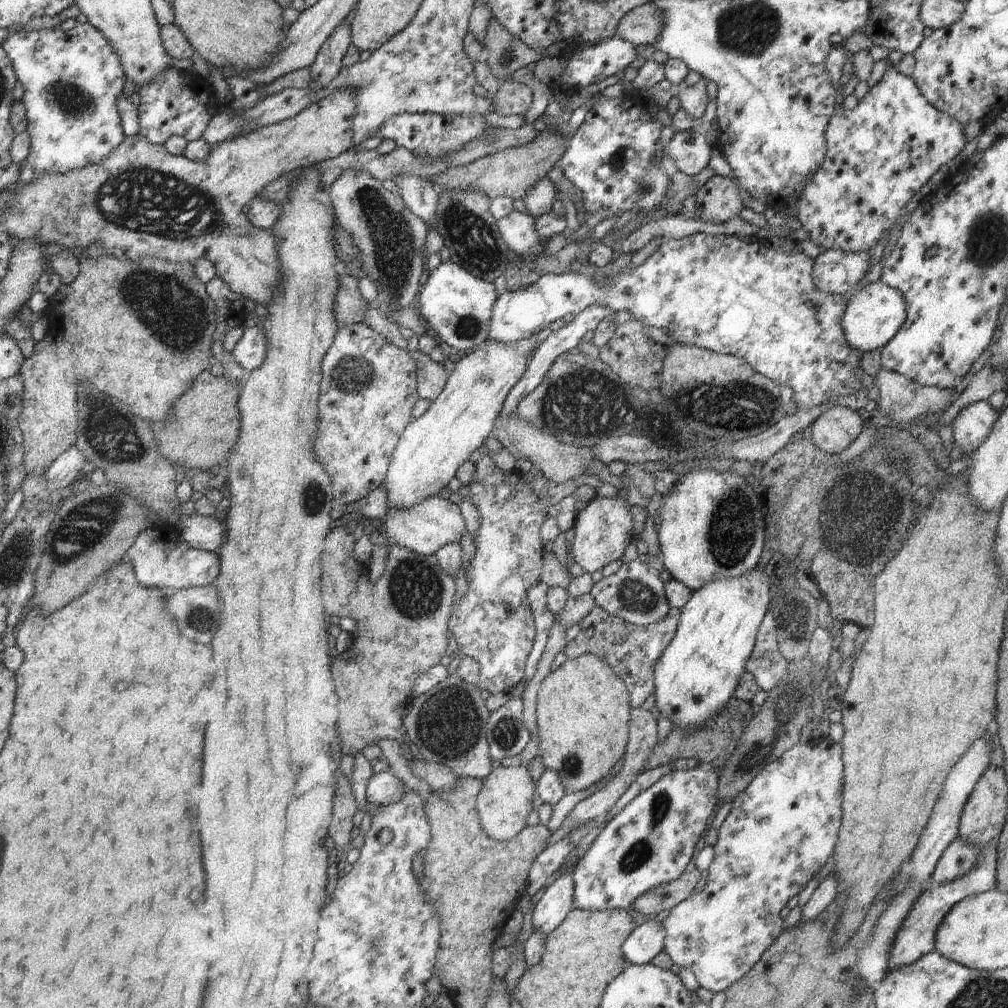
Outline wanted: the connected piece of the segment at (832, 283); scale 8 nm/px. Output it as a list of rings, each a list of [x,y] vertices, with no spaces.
[[[841,250],[822,252],[813,258],[813,267],[811,268],[813,285],[819,291],[828,294],[855,295],[859,288],[866,283],[864,275],[868,270],[868,261],[868,253],[843,253]]]

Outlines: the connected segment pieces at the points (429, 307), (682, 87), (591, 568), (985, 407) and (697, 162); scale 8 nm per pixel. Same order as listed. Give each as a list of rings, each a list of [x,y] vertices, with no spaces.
[[[451,260],[440,264],[428,278],[423,279],[422,287],[417,298],[417,312],[421,314],[421,320],[428,327],[432,334],[438,334],[442,342],[454,346],[456,350],[472,350],[481,342],[489,338],[492,311],[498,294],[494,289],[494,283],[486,282],[486,279],[475,277],[461,266]]]
[[[691,70],[686,78],[672,89],[672,94],[678,96],[681,108],[684,109],[694,120],[701,118],[708,104],[706,95],[707,79],[698,72]]]
[[[596,496],[586,505],[580,505],[573,527],[575,536],[570,546],[570,561],[574,564],[575,570],[591,575],[614,560],[625,560],[627,548],[638,532],[638,525],[632,521],[628,504],[621,496]]]
[[[987,400],[976,401],[965,406],[951,422],[953,440],[957,454],[971,454],[990,434],[995,410]]]
[[[692,129],[675,132],[665,148],[668,156],[675,160],[677,169],[691,177],[708,167],[712,156],[706,137]]]

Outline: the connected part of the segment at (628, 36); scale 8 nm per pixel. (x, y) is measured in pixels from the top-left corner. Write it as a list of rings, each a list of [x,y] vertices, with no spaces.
[[[646,3],[628,11],[621,19],[617,28],[618,36],[635,46],[658,42],[665,25],[664,17],[652,3]]]

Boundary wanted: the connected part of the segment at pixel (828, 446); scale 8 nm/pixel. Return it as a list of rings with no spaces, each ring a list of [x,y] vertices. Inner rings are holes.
[[[834,405],[826,409],[812,424],[812,442],[828,456],[835,457],[858,438],[864,422],[857,411]]]

